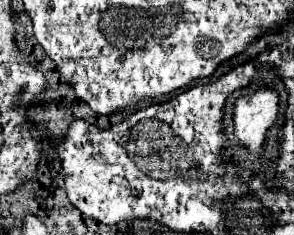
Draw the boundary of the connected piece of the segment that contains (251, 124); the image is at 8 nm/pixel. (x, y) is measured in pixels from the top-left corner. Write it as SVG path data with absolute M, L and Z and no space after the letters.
M260 89L252 97L242 97L234 105L236 137L250 149L262 151L266 129L278 117L278 95L270 89Z

